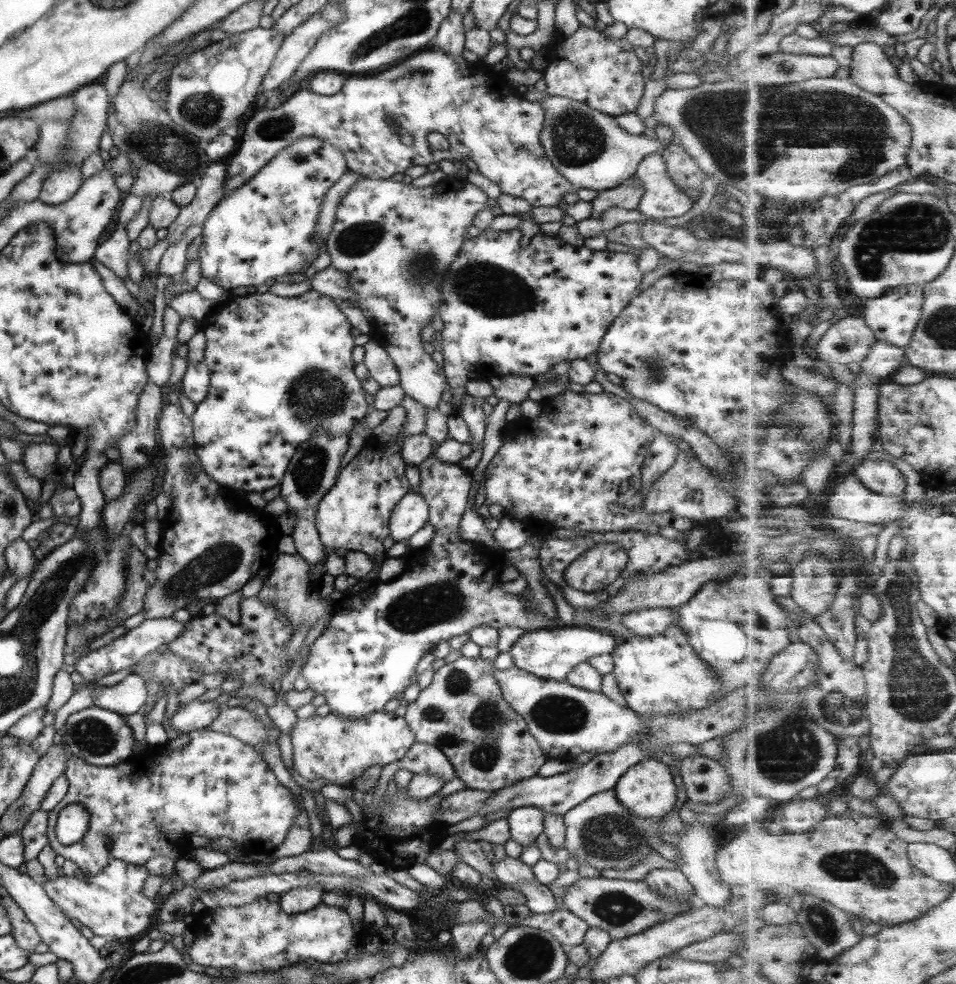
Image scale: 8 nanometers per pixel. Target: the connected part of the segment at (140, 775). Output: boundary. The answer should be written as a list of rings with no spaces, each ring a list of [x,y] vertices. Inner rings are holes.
[[[207,727],[199,730],[193,730],[193,732],[189,732],[187,736],[189,736],[189,741],[181,748],[169,750],[169,752],[165,750],[163,754],[156,757],[153,754],[153,750],[147,746],[147,748],[143,748],[141,751],[133,753],[128,759],[117,763],[115,766],[93,766],[89,763],[85,763],[83,759],[77,758],[69,753],[65,761],[65,768],[62,770],[62,774],[65,776],[65,780],[67,780],[66,792],[63,795],[63,798],[47,813],[47,844],[49,844],[49,846],[53,849],[53,852],[55,852],[57,856],[63,856],[65,860],[71,860],[71,862],[74,862],[82,870],[85,876],[95,876],[96,874],[99,874],[103,868],[108,865],[109,859],[121,860],[127,864],[135,865],[144,865],[155,855],[164,856],[169,860],[175,860],[177,857],[176,851],[177,853],[180,853],[185,849],[190,848],[188,838],[193,836],[193,834],[209,839],[224,836],[225,838],[228,838],[235,846],[245,848],[247,852],[256,852],[262,854],[263,856],[271,854],[276,846],[279,846],[281,841],[285,838],[286,830],[290,827],[294,816],[298,813],[298,808],[294,805],[294,800],[291,794],[288,793],[288,790],[284,786],[281,786],[281,783],[277,782],[272,770],[266,766],[263,757],[252,746],[249,746],[244,742],[239,742],[239,740],[233,738],[233,736],[229,734],[211,731]],[[77,802],[81,804],[81,806],[84,806],[85,810],[89,813],[88,829],[78,843],[63,846],[57,842],[54,833],[56,818],[59,811],[66,804],[75,804]]]

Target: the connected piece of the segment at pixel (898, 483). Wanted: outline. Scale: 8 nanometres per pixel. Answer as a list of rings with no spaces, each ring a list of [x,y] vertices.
[[[885,460],[863,461],[855,467],[854,474],[865,487],[883,496],[902,496],[907,486],[901,470]]]

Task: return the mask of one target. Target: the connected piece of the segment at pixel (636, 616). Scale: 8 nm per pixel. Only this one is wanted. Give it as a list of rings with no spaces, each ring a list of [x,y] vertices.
[[[652,608],[628,612],[618,619],[629,632],[637,636],[661,634],[674,619],[674,612],[669,608]]]

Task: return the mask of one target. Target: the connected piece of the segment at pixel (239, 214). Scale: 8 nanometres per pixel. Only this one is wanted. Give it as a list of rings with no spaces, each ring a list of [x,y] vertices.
[[[314,136],[299,138],[297,139],[297,142],[293,142],[290,146],[283,148],[281,152],[278,152],[272,159],[269,159],[269,162],[266,162],[265,166],[262,166],[257,170],[247,182],[244,182],[240,188],[230,190],[226,195],[223,195],[202,222],[202,229],[200,232],[201,244],[198,247],[196,258],[199,261],[199,273],[201,273],[201,278],[230,292],[232,288],[239,288],[239,286],[259,286],[259,284],[263,284],[265,280],[271,280],[271,278],[275,279],[278,276],[293,275],[295,273],[309,273],[305,267],[309,265],[309,269],[311,270],[311,263],[318,255],[316,220],[320,211],[320,204],[322,203],[327,189],[330,186],[333,186],[345,171],[345,161],[343,160],[341,153],[338,152],[336,148],[333,148],[331,145]]]

